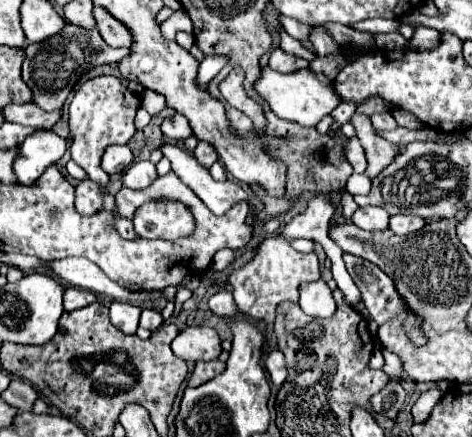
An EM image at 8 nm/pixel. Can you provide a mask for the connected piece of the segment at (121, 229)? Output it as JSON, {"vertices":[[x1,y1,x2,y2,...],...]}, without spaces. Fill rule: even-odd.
{"vertices":[[118,216,118,218,114,218,116,222,114,222,114,228,116,228,116,232,122,236,122,238,128,238,128,240,134,240,134,238,140,238,136,232,134,232,134,228,132,228,132,220,128,218,122,218,122,216]]}

